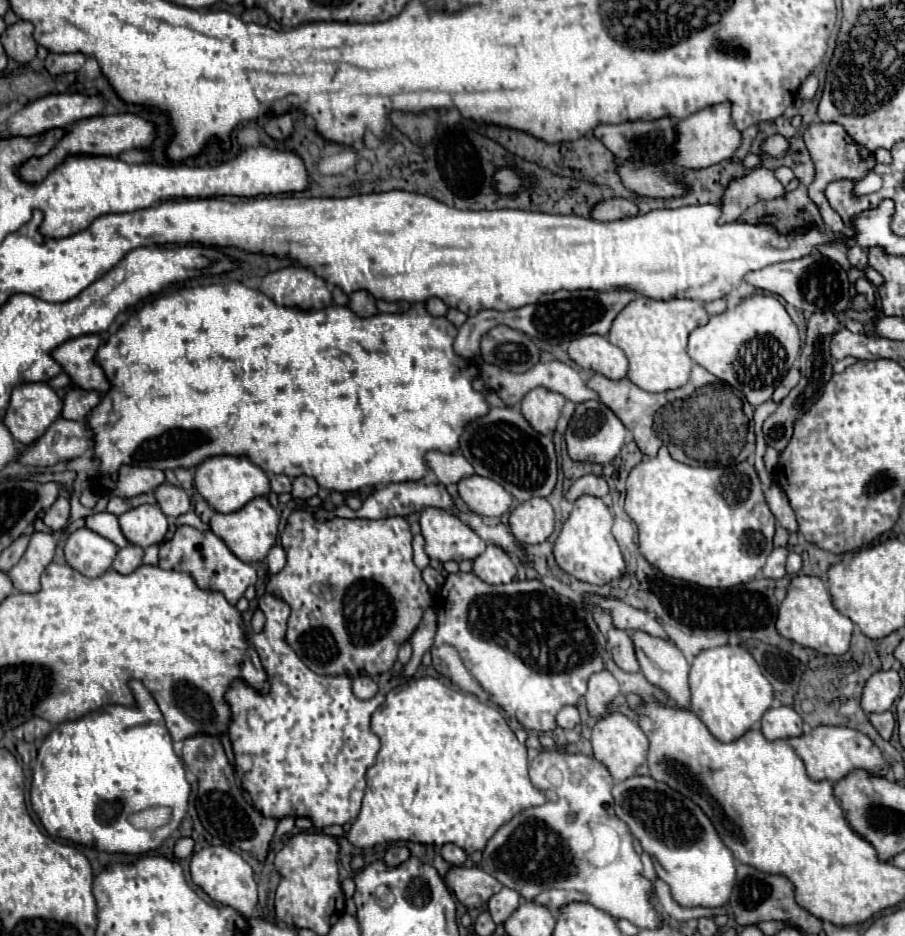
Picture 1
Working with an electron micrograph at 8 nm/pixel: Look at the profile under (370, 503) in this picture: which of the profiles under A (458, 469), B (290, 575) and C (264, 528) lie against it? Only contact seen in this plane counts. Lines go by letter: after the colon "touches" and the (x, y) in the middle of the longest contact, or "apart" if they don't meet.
A: touches (444, 484)
B: touches (385, 517)
C: apart

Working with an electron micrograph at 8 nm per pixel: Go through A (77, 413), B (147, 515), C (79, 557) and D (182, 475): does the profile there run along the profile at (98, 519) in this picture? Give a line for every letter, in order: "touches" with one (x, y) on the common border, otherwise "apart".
A: apart
B: touches (122, 531)
C: touches (102, 536)
D: apart

